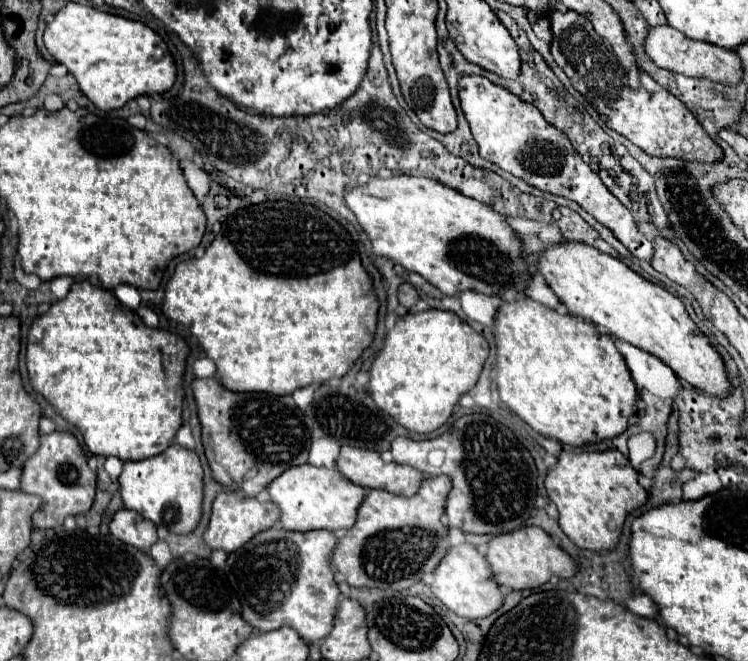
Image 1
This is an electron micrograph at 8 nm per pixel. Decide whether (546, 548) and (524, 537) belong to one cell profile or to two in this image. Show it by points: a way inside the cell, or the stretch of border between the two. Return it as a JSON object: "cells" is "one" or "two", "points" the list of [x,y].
{"cells":"one","points":[[531,549]]}

